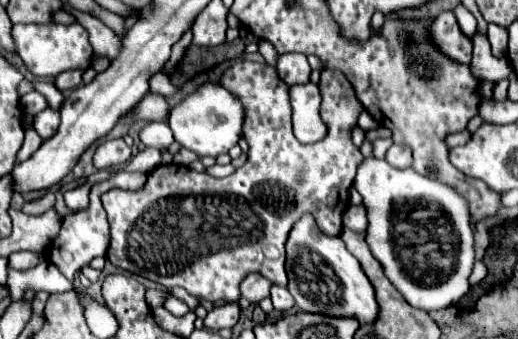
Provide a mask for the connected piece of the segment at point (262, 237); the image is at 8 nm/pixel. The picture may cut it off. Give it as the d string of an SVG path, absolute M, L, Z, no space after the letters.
M238 59L222 73L220 83L236 93L246 107L242 131L244 139L250 145L248 161L224 179L196 173L190 167L178 163L160 165L150 171L148 187L144 187L144 191L110 189L102 195L102 203L108 213L112 237L108 261L114 267L142 275L164 285L166 289L176 285L184 287L190 295L202 295L208 301L238 301L240 283L250 273L260 273L274 285L284 287L288 283L284 271L284 243L288 239L292 223L296 223L296 219L300 219L300 215L304 215L306 211L312 211L312 215L316 215L316 223L320 223L326 235L340 235L342 213L348 209L350 203L350 187L356 175L356 167L360 165L360 159L364 159L350 139L350 129L356 125L356 119L364 107L358 103L350 83L340 71L322 71L318 83L322 91L320 117L328 127L328 135L312 145L304 145L292 133L290 89L276 75L274 67Z

